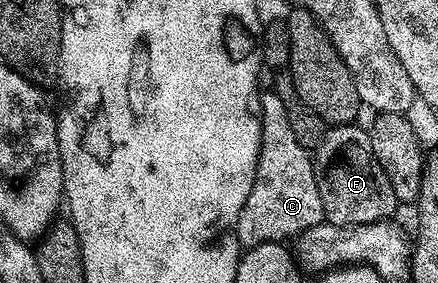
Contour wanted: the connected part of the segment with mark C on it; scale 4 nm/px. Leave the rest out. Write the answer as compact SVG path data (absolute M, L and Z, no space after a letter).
M264 90L261 95L261 110L263 136L253 189L249 189L249 197L235 226L239 242L244 248L287 241L290 235L298 236L313 225L324 222L315 164L308 148L297 145L293 137L285 101L281 101L274 90Z

